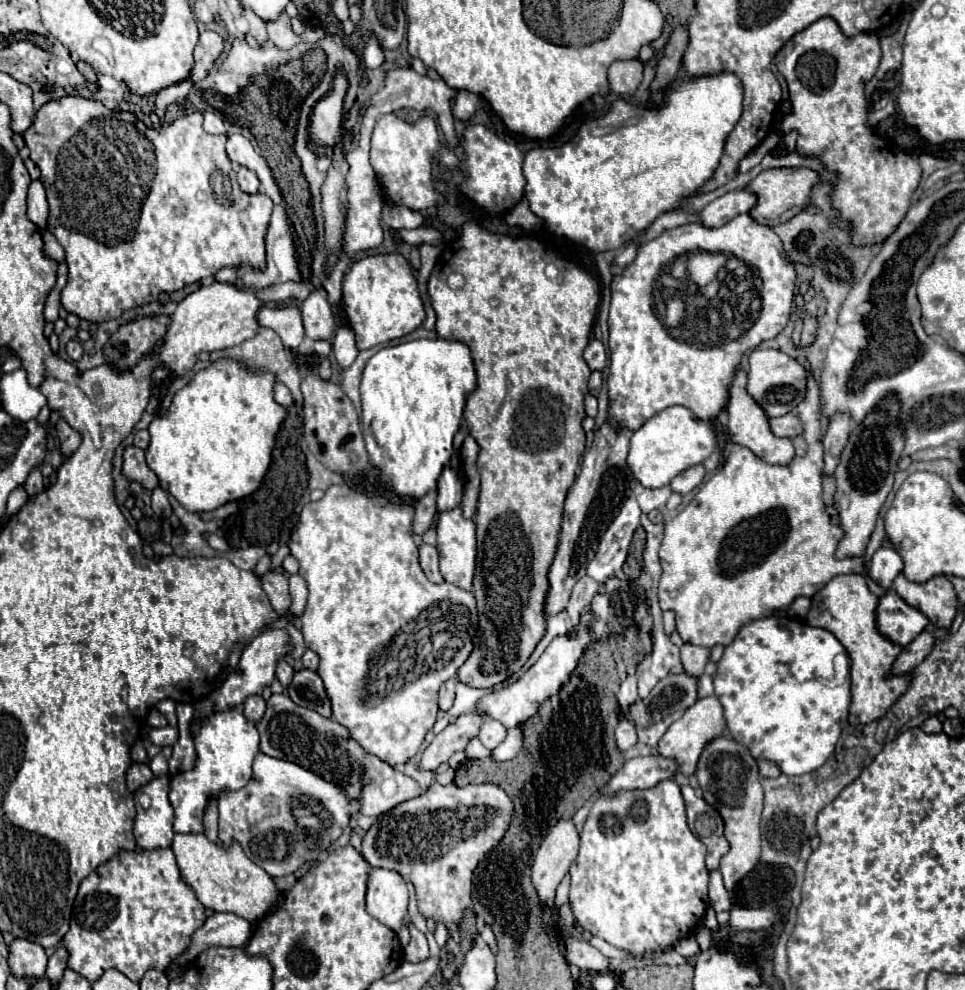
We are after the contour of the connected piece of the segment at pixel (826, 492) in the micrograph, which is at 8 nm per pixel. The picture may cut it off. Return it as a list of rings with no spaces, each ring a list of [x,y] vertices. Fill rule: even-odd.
[[[823,473],[823,501],[825,501],[825,505],[833,505],[833,497],[835,497],[835,475]]]

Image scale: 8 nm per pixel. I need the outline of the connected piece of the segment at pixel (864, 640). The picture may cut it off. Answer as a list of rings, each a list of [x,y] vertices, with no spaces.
[[[837,575],[831,579],[821,591],[811,597],[811,609],[805,617],[807,625],[823,627],[831,631],[839,643],[847,649],[851,659],[851,709],[849,723],[871,723],[881,719],[887,713],[887,707],[903,695],[903,687],[907,687],[907,675],[903,679],[887,679],[887,671],[891,671],[891,663],[895,663],[895,655],[899,655],[901,647],[891,643],[891,639],[883,639],[879,629],[875,627],[875,607],[879,605],[879,597],[875,597],[865,581],[865,575]]]

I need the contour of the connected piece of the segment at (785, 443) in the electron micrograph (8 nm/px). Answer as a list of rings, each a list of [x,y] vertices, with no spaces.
[[[743,369],[737,371],[733,385],[731,385],[731,397],[727,403],[727,433],[729,439],[737,445],[743,445],[747,449],[751,449],[755,455],[759,455],[759,459],[763,459],[765,463],[773,463],[773,465],[787,465],[793,455],[795,449],[791,445],[791,439],[787,437],[777,437],[773,435],[771,427],[769,427],[769,419],[767,413],[763,411],[763,407],[759,407],[759,403],[755,403],[755,399],[751,399],[751,395],[747,395],[747,373]]]

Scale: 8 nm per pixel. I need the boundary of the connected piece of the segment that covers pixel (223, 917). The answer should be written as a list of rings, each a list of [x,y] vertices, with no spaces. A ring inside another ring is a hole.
[[[215,913],[205,921],[201,929],[195,931],[191,945],[185,955],[181,955],[171,967],[185,963],[191,963],[199,951],[205,951],[207,947],[243,947],[247,945],[247,939],[251,939],[253,923],[235,915],[235,913]]]

